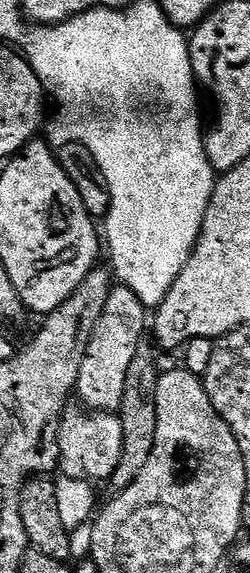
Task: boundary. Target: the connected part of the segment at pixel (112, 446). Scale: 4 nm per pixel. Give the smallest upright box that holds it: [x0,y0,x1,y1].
[59,409,123,483]

